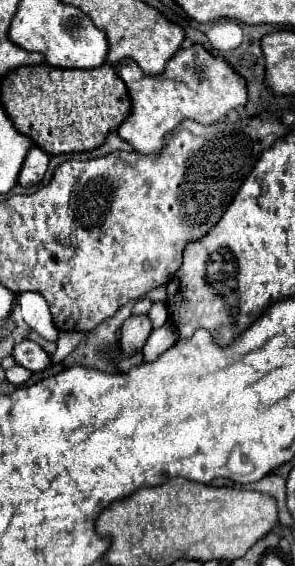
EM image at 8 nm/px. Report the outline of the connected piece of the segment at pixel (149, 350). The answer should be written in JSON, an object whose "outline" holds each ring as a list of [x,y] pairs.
{"outline":[[[167,322],[161,328],[155,328],[147,340],[147,344],[143,346],[143,360],[145,362],[153,362],[157,360],[167,348],[171,348],[177,342],[177,332],[175,328]]]}

